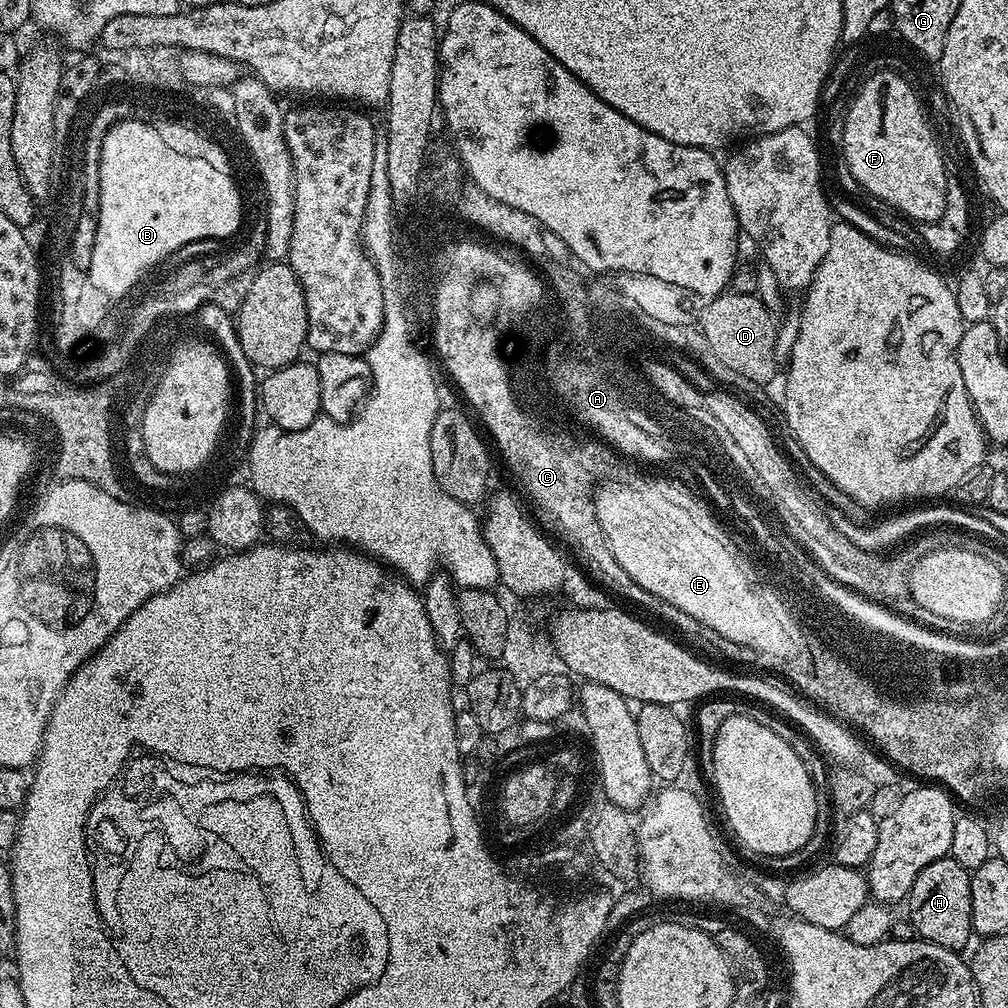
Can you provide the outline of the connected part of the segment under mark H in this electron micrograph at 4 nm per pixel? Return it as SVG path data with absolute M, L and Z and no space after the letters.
M950 858L930 862L914 878L914 886L908 891L906 916L916 928L919 939L929 940L943 948L964 950L968 939L973 939L972 919L970 918L969 872Z

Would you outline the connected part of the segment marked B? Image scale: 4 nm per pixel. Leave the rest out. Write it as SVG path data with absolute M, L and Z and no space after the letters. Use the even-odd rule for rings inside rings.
M143 119L120 120L110 126L102 141L100 162L100 209L94 252L90 258L88 278L109 298L127 297L132 287L159 260L175 257L182 246L199 240L223 242L240 228L240 192L233 177L200 158L178 154L162 140L155 126Z

